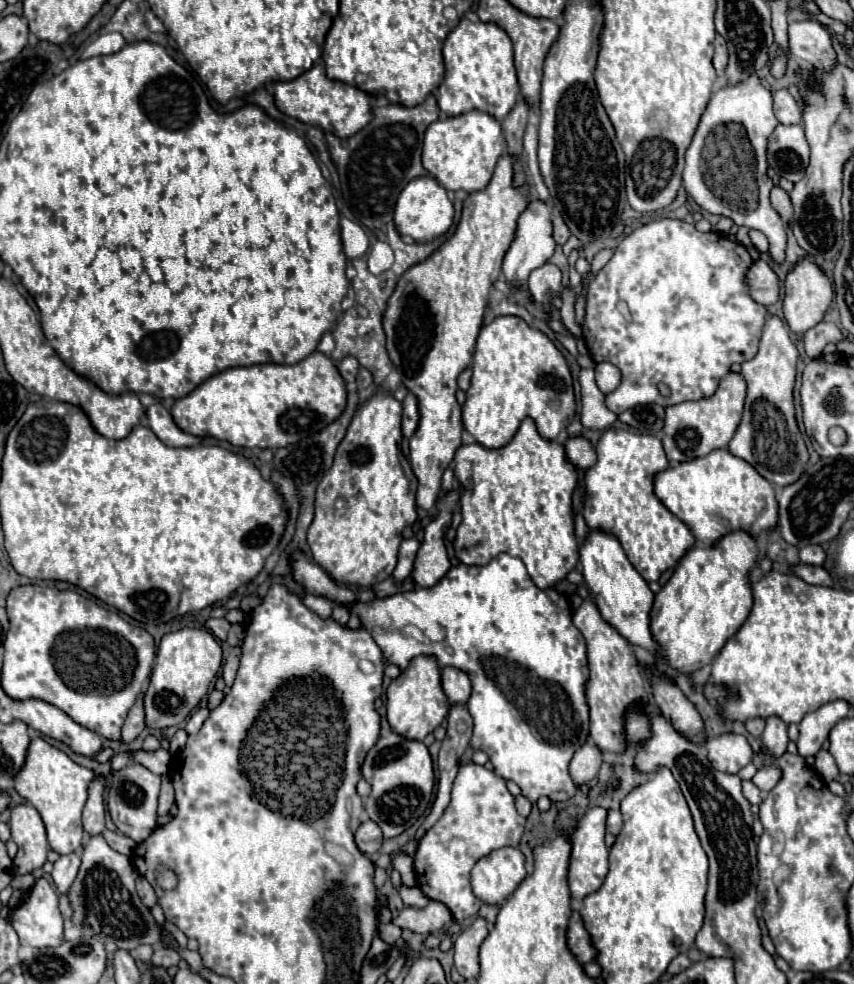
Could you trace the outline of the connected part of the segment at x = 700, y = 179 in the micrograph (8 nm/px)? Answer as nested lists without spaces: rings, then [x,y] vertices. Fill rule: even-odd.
[[[750,76],[738,86],[718,90],[710,98],[692,144],[686,150],[682,186],[702,210],[716,216],[726,216],[738,226],[756,228],[766,234],[772,262],[782,264],[786,260],[786,232],[778,212],[774,212],[770,206],[768,196],[772,190],[772,180],[766,176],[766,140],[776,126],[778,120],[772,112],[772,94],[760,84],[758,76]]]

